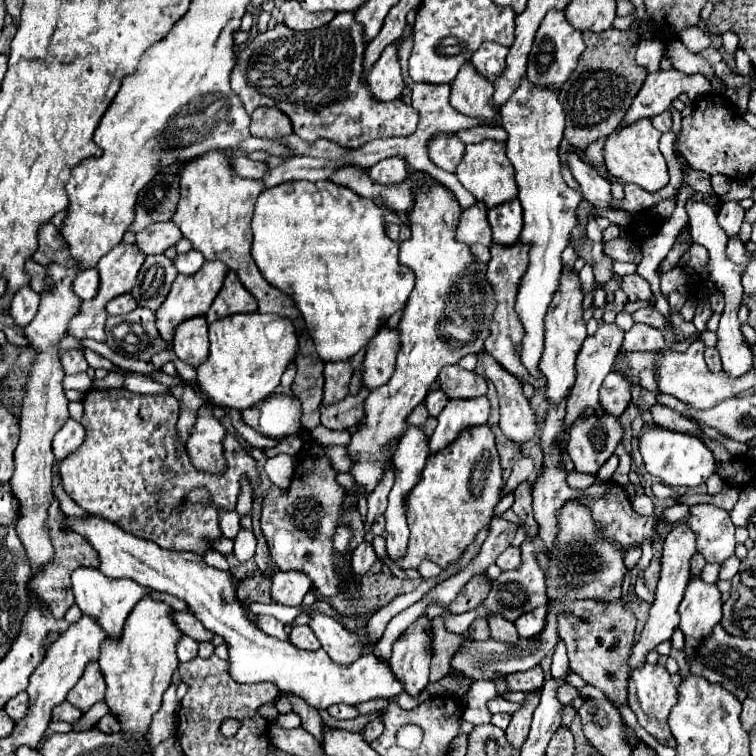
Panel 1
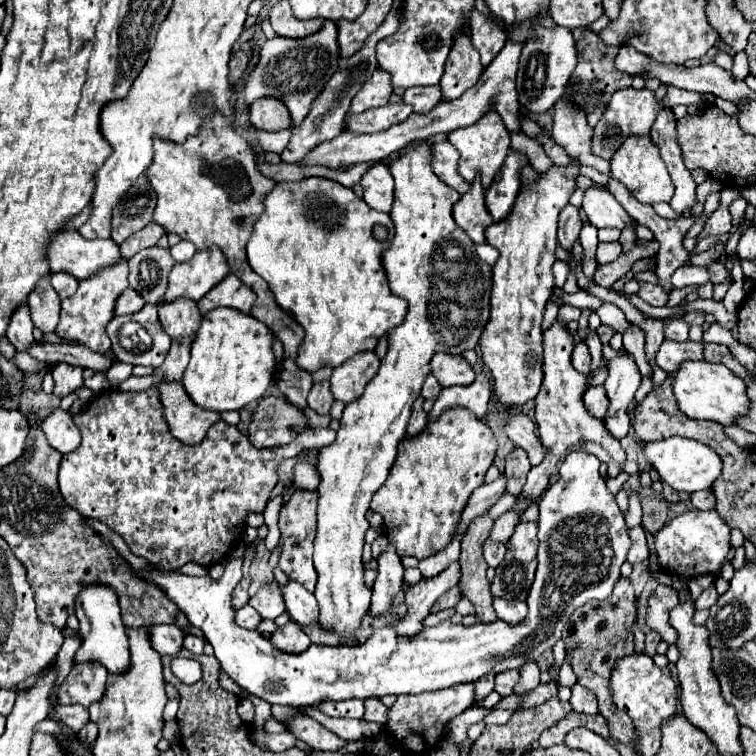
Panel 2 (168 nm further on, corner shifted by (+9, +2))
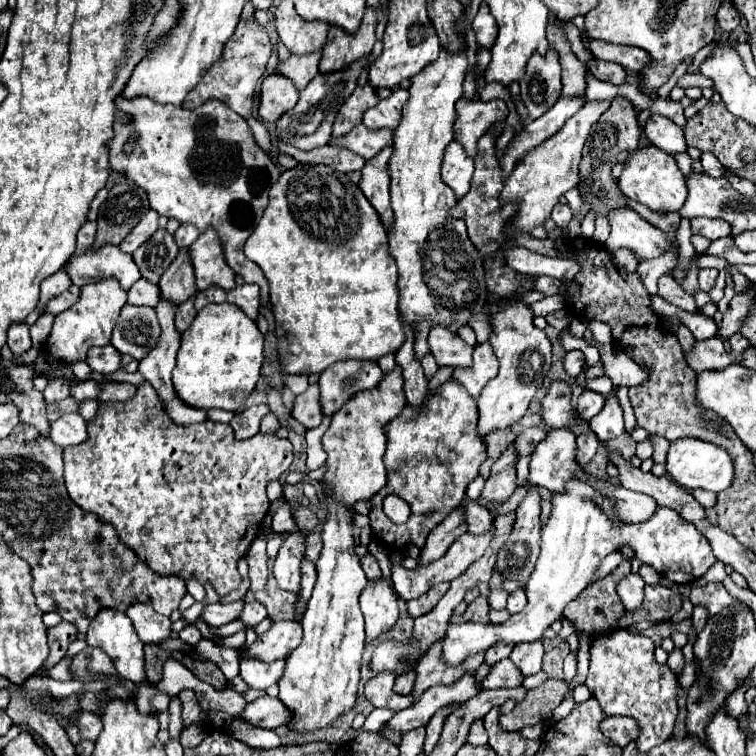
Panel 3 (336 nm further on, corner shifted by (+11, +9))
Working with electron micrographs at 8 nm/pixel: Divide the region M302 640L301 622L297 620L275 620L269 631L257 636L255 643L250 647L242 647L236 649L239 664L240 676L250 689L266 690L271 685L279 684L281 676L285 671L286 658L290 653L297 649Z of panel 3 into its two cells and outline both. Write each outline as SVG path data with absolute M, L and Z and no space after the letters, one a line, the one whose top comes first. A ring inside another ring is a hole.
M275 620L269 631L257 636L255 643L249 647L249 653L266 662L286 659L301 644L301 640L301 622Z
M249 647L236 649L239 664L240 676L250 689L266 690L271 685L279 684L281 676L285 671L286 659L266 662L259 657L250 656Z

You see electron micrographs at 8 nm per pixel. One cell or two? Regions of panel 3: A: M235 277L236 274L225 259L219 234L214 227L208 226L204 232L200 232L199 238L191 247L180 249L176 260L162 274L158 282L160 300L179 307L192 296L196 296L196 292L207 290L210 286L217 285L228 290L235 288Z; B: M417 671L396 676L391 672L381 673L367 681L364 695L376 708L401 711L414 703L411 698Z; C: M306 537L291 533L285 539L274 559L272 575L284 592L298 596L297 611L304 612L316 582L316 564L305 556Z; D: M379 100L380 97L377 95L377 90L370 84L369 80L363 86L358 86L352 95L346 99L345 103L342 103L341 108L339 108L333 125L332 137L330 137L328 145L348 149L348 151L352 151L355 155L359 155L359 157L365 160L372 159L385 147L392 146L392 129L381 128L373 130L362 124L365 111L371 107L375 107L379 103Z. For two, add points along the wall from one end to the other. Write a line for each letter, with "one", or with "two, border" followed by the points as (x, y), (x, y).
A: two, border (188, 248), (187, 253), (194, 274), (194, 285), (198, 290)
B: two, border (396, 676), (392, 688), (399, 694), (409, 696)
C: two, border (304, 555), (299, 564), (300, 588), (296, 594)
D: two, border (361, 124), (357, 124), (349, 132), (341, 136), (332, 136)

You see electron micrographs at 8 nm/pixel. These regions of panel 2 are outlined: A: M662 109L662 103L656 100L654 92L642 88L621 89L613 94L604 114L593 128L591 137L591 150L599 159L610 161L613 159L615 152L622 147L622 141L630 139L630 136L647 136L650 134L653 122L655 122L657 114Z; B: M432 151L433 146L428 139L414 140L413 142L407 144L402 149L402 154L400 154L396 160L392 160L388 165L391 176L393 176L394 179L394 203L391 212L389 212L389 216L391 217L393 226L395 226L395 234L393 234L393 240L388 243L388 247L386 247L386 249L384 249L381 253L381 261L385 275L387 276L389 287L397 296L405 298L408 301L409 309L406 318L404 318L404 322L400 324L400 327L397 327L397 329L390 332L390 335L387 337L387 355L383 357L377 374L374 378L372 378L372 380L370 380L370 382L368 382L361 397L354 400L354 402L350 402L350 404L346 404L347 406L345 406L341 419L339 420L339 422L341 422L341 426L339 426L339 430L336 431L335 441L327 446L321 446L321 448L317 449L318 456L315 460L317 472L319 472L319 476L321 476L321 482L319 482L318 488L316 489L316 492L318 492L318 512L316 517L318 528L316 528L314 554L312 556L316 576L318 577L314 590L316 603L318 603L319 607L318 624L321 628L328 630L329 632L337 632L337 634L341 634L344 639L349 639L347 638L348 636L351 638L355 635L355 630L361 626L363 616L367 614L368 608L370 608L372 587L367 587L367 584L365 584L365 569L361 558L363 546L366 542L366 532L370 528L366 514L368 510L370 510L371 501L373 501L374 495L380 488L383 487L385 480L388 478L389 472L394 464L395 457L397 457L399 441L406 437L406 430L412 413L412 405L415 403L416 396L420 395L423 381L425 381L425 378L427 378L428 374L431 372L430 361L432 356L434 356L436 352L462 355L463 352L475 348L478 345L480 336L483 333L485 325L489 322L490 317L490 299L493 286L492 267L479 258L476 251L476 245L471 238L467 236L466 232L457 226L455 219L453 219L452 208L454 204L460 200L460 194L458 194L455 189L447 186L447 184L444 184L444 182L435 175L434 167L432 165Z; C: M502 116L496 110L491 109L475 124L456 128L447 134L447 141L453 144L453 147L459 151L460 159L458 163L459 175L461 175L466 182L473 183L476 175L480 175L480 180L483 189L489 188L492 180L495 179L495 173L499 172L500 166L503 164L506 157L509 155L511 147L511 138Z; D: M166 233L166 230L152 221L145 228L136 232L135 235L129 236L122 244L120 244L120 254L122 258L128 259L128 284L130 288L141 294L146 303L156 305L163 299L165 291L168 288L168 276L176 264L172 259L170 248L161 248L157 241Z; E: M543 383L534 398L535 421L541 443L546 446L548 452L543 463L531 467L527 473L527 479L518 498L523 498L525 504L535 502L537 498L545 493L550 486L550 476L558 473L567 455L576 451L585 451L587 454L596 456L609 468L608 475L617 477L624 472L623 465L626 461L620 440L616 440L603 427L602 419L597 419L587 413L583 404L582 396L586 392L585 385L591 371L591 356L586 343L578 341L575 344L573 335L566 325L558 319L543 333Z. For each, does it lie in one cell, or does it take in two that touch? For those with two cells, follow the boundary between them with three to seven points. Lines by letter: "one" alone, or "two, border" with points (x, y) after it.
A: one
B: one
C: one
D: two, border (156, 245), (143, 248), (128, 259)
E: two, border (575, 344), (570, 356), (571, 365), (577, 371), (587, 375)

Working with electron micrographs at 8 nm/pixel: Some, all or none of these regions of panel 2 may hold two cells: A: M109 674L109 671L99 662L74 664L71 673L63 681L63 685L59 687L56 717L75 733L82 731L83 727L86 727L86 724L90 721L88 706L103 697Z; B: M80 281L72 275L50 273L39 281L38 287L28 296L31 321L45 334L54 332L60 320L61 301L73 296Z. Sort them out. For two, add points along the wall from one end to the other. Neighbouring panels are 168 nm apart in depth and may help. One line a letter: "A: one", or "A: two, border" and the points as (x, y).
A: two, border (58, 705), (80, 703), (87, 708)
B: two, border (50, 275), (50, 286), (62, 300)

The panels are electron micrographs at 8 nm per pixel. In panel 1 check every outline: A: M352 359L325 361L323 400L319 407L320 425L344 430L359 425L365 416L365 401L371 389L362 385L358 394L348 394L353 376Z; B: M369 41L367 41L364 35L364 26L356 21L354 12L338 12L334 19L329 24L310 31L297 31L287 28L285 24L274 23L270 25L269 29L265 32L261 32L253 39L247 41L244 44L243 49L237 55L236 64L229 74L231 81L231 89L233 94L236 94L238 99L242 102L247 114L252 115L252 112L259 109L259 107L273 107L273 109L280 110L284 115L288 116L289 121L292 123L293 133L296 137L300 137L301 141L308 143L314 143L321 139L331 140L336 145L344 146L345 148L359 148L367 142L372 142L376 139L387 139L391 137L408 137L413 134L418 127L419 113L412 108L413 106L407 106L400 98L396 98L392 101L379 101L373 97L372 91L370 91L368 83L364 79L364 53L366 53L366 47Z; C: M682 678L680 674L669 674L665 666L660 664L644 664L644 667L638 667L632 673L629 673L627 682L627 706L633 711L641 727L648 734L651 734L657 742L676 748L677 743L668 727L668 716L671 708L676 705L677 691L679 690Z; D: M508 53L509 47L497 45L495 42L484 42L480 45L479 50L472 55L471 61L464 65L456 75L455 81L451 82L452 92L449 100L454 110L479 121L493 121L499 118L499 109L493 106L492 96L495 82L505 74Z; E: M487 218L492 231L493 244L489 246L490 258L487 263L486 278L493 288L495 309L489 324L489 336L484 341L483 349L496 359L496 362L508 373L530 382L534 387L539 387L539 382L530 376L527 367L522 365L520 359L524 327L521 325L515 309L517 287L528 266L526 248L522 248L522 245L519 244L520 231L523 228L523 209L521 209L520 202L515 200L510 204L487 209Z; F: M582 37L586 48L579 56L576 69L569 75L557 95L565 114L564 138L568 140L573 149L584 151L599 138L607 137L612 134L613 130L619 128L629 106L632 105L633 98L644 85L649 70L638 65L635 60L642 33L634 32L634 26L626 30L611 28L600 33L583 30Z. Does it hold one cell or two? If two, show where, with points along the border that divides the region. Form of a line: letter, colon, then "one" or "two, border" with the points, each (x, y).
A: two, border (348, 394), (333, 403), (321, 404)
B: one
C: one
D: two, border (471, 61), (471, 66), (493, 85)
E: two, border (493, 243), (496, 242), (501, 245), (518, 243)
F: one

